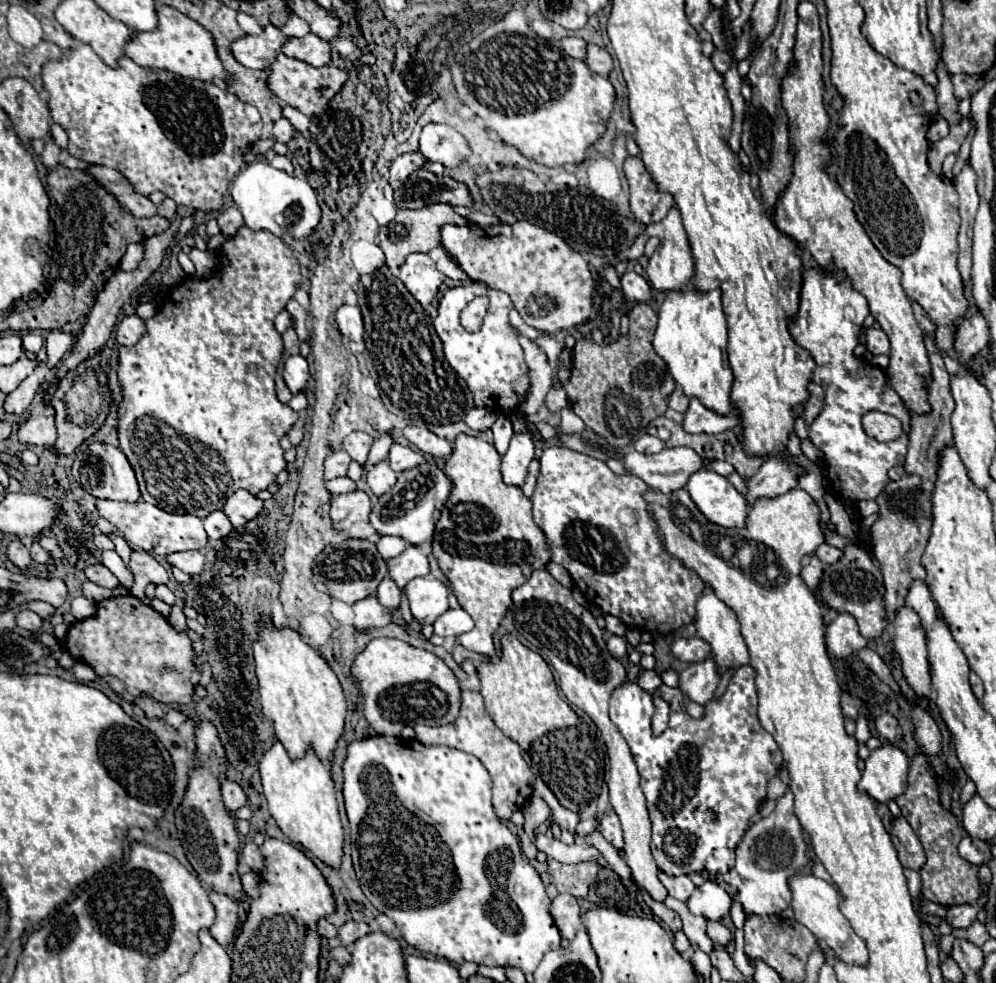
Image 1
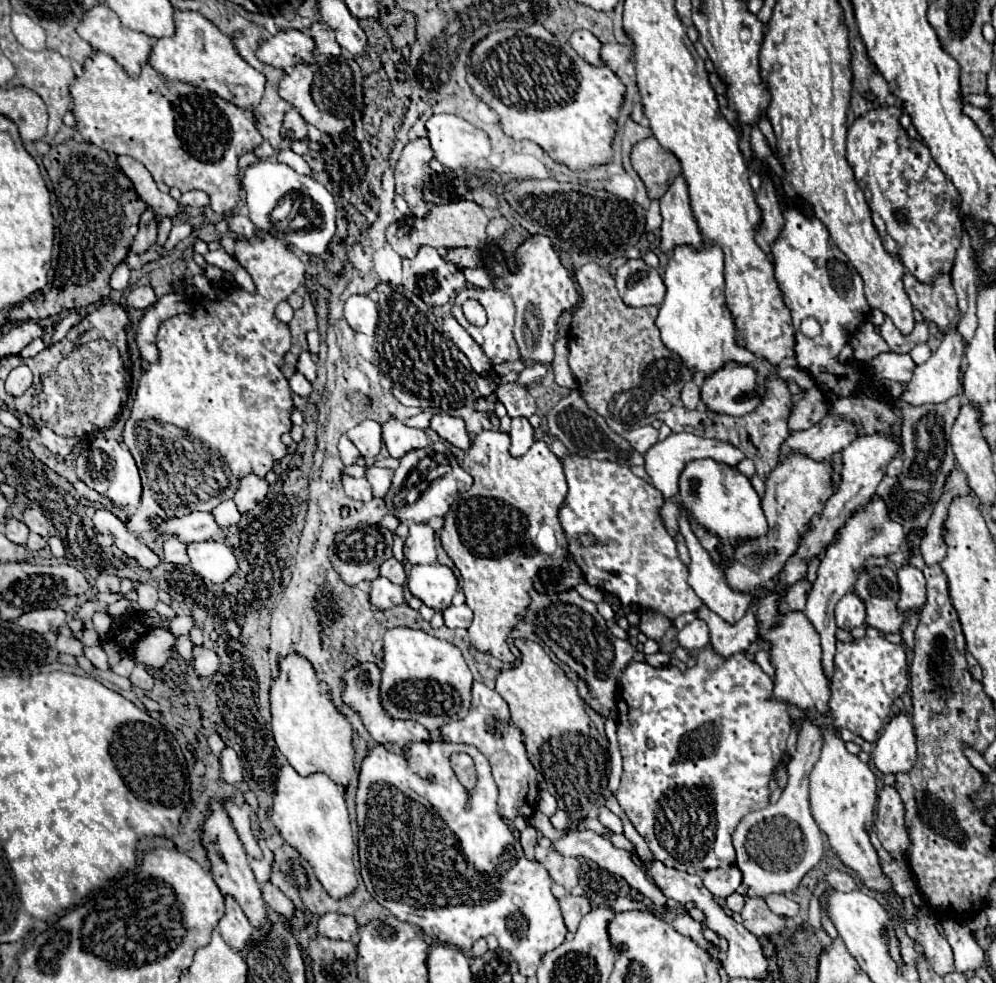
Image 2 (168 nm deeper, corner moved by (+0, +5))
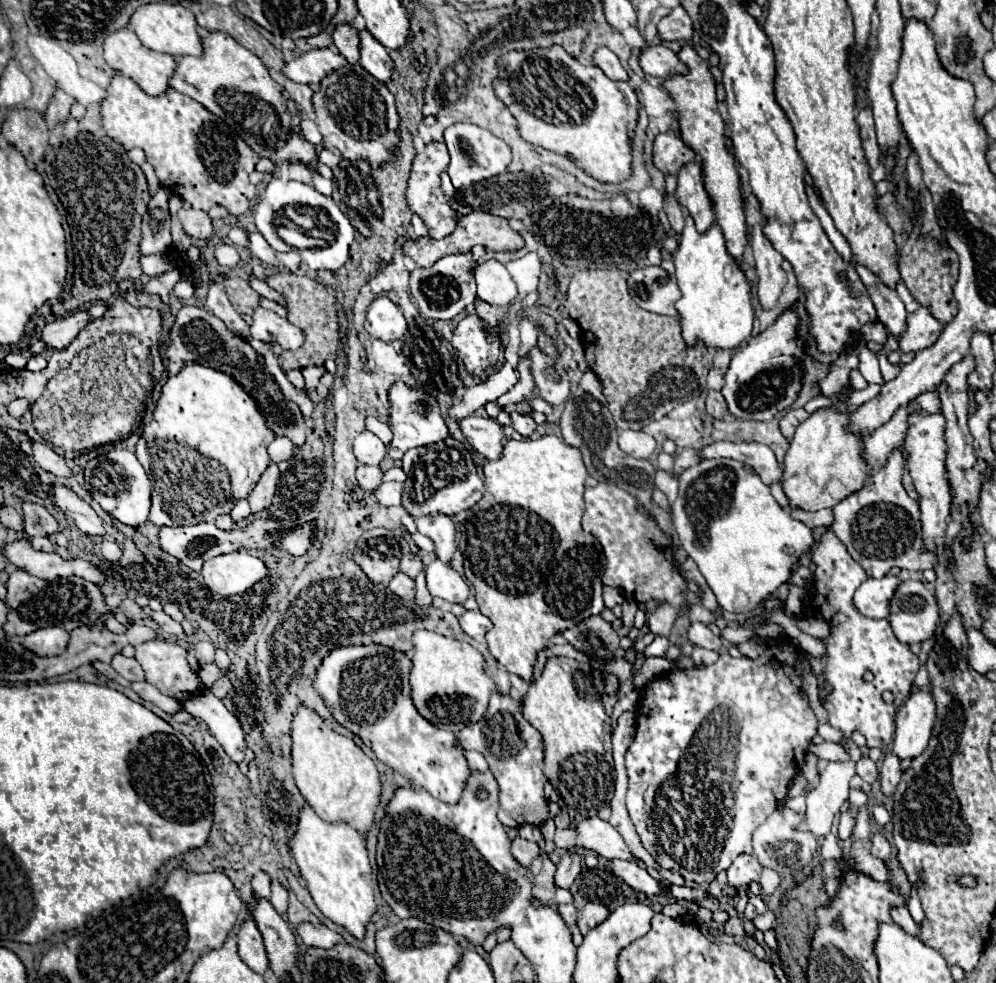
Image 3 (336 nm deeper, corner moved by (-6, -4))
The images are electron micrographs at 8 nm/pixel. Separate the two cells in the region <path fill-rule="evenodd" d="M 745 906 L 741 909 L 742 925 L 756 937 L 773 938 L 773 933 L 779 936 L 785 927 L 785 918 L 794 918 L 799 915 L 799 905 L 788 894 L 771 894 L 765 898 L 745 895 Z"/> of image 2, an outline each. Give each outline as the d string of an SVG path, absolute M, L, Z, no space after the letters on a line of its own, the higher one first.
M771 894L764 898L767 907L779 917L794 918L799 915L799 905L788 894Z
M745 895L745 906L741 909L742 925L756 937L773 938L773 933L779 936L785 927L784 917L775 915L764 898Z

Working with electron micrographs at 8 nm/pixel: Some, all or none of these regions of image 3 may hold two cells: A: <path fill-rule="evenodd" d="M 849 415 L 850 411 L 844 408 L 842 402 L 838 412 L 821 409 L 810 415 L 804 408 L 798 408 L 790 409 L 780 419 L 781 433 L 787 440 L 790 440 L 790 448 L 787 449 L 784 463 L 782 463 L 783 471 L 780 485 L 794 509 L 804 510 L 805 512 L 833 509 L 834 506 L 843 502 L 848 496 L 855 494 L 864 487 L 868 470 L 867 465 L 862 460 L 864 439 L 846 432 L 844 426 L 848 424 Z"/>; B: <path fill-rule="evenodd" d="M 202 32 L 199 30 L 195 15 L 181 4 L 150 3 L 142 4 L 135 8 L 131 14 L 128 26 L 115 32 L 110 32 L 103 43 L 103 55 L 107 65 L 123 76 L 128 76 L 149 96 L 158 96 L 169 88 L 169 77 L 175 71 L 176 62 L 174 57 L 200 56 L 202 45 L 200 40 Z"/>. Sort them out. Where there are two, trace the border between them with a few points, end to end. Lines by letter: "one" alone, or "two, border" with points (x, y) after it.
A: two, border (810, 415), (795, 429), (790, 441)
B: two, border (128, 26), (143, 44), (156, 51), (174, 56)

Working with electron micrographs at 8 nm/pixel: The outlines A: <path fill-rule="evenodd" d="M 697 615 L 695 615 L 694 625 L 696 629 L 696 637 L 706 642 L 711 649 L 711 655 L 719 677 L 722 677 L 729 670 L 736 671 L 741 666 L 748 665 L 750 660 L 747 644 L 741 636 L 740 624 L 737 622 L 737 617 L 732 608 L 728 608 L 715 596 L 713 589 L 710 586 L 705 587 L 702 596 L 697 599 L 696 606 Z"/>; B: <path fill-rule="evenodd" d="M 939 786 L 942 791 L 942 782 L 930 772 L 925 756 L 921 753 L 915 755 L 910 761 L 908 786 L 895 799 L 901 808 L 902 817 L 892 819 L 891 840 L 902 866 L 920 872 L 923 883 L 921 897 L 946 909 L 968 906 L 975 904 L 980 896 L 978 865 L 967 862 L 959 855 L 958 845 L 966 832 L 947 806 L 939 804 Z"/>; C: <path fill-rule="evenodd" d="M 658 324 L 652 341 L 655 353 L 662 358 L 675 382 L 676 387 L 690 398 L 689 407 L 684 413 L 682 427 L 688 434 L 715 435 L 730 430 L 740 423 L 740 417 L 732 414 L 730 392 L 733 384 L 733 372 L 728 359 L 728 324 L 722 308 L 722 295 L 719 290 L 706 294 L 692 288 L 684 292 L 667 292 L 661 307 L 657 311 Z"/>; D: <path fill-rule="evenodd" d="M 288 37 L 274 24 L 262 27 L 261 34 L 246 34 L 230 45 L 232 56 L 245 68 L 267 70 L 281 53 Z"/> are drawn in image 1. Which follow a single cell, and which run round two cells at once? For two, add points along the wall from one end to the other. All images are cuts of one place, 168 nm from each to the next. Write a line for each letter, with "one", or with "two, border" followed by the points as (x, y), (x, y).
A: one
B: two, border (901, 817), (914, 831), (924, 849), (925, 860), (920, 871)
C: two, border (690, 399), (696, 397), (705, 406), (721, 415), (731, 414)
D: one

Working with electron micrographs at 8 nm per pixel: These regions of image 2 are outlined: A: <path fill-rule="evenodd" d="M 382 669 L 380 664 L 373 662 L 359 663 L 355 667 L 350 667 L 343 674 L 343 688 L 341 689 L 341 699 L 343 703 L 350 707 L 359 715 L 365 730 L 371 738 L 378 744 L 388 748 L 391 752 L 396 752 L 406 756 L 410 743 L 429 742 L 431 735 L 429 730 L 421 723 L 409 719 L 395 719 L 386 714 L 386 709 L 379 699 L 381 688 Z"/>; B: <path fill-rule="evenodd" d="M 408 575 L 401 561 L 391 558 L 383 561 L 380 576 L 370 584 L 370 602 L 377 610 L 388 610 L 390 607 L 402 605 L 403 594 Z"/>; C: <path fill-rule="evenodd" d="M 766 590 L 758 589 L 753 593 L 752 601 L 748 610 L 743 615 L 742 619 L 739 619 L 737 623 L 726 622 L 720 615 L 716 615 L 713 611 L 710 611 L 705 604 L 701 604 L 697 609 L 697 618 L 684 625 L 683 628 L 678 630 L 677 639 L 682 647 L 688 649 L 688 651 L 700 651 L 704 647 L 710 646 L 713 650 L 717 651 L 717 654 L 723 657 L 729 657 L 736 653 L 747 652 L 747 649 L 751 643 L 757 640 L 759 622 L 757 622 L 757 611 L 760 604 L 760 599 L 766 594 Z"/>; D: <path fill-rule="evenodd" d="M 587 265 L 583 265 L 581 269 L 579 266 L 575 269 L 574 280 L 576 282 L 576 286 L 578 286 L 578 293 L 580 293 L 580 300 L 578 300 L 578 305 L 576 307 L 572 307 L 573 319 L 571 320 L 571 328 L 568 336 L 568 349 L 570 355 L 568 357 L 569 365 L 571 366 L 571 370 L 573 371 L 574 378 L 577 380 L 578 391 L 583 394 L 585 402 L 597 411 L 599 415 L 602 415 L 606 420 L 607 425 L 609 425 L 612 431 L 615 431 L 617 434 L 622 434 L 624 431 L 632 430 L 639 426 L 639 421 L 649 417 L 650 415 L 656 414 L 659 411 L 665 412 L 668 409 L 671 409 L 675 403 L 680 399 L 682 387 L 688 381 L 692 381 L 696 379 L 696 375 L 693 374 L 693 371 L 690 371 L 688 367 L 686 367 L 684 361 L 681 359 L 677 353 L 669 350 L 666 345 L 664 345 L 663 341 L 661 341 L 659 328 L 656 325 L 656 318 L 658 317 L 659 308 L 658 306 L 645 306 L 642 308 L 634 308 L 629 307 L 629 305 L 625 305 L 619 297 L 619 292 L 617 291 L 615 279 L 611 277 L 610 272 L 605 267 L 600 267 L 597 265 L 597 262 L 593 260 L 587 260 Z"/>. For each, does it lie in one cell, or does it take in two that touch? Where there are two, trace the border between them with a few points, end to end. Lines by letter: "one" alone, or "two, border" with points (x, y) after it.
A: one
B: two, border (380, 576), (386, 576), (404, 586)
C: two, border (697, 618), (700, 618), (708, 626), (710, 645)
D: one

